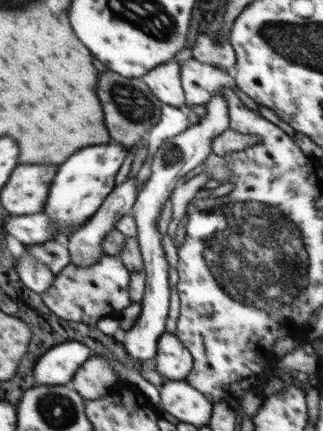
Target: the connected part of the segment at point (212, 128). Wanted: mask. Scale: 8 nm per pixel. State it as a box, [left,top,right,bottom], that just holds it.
[122,91,229,361]

